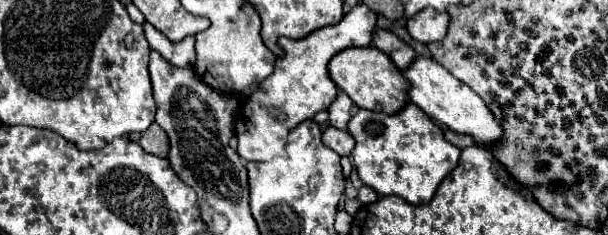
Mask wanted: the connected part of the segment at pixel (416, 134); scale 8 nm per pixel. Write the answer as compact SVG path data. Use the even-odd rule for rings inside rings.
M412 103L394 115L358 109L348 121L348 133L356 139L352 159L362 183L378 195L398 195L412 205L428 203L442 179L458 165L460 149L444 141L442 129Z

